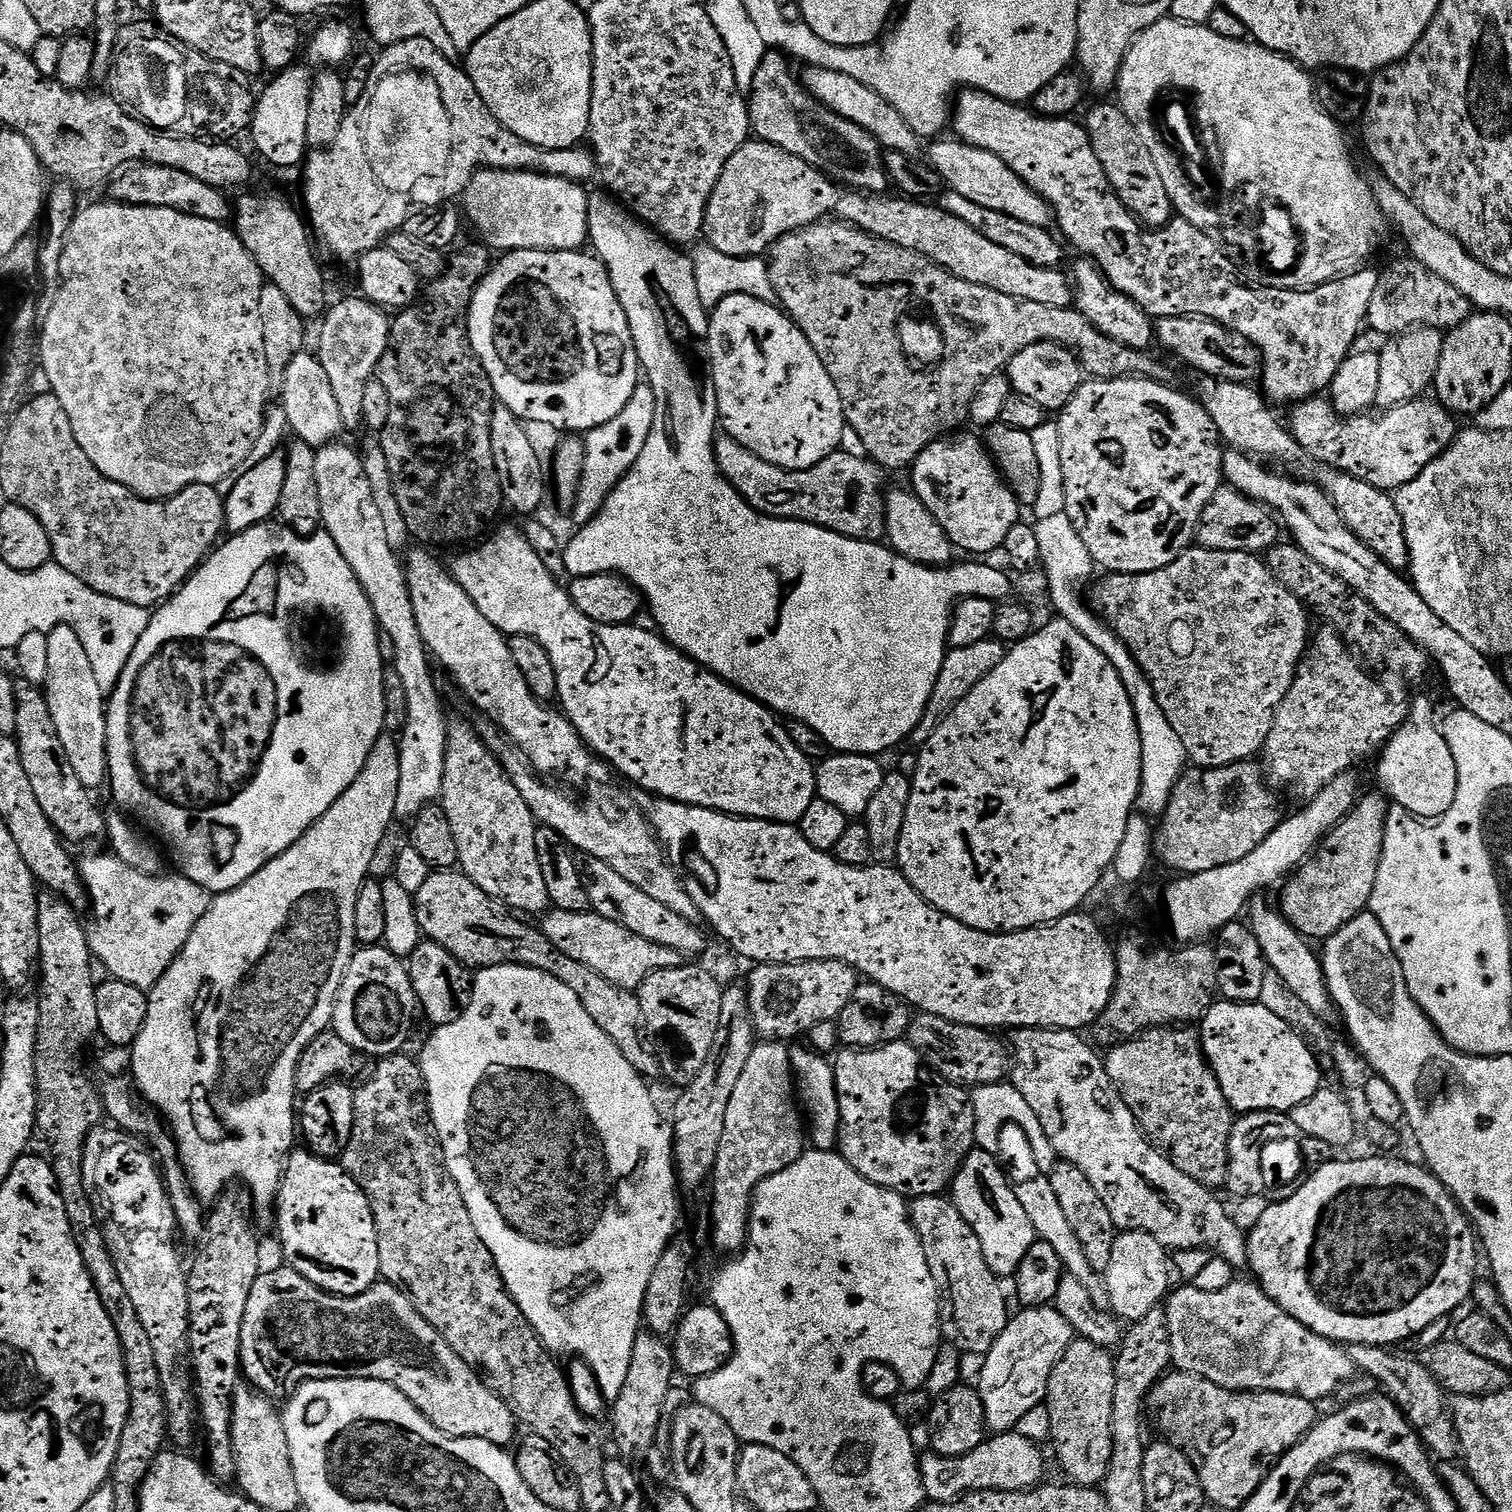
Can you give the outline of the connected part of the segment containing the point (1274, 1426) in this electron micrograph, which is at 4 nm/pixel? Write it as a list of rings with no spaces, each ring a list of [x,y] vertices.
[[[1179,1370],[1169,1371],[1159,1382],[1153,1386],[1152,1391],[1149,1392],[1146,1401],[1146,1412],[1152,1420],[1156,1423],[1156,1428],[1161,1432],[1163,1439],[1174,1445],[1178,1450],[1182,1450],[1182,1454],[1186,1454],[1186,1458],[1190,1458],[1190,1462],[1194,1466],[1194,1470],[1198,1474],[1198,1478],[1202,1482],[1202,1490],[1209,1505],[1217,1504],[1220,1508],[1232,1508],[1232,1510],[1239,1510],[1243,1504],[1256,1493],[1258,1486],[1264,1477],[1272,1471],[1275,1463],[1280,1457],[1285,1456],[1288,1451],[1295,1446],[1298,1441],[1303,1440],[1304,1435],[1312,1429],[1318,1419],[1316,1413],[1317,1405],[1313,1401],[1302,1398],[1301,1396],[1291,1396],[1290,1394],[1282,1394],[1281,1392],[1231,1392],[1222,1386],[1218,1386],[1214,1382],[1210,1382],[1206,1378],[1198,1378],[1191,1376],[1188,1372],[1181,1372]]]

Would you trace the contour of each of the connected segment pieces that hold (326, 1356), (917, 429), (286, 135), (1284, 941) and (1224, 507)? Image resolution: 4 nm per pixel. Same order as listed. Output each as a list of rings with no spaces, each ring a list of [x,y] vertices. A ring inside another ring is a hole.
[[[281,1266],[281,1268],[274,1269],[273,1272],[268,1272],[268,1270],[261,1271],[260,1277],[254,1282],[254,1290],[250,1290],[250,1302],[246,1302],[246,1314],[244,1315],[242,1334],[240,1335],[240,1366],[243,1379],[251,1387],[255,1388],[257,1392],[267,1396],[273,1402],[287,1401],[288,1397],[305,1380],[349,1380],[350,1378],[362,1378],[363,1380],[386,1382],[390,1386],[402,1390],[402,1394],[406,1394],[406,1398],[414,1404],[416,1409],[435,1428],[442,1430],[448,1436],[482,1438],[483,1440],[494,1442],[499,1448],[508,1448],[511,1445],[511,1440],[516,1436],[516,1428],[518,1429],[518,1421],[510,1409],[508,1409],[508,1402],[498,1398],[498,1394],[494,1394],[488,1389],[488,1385],[484,1383],[481,1373],[477,1372],[476,1369],[466,1362],[462,1362],[462,1358],[458,1358],[458,1354],[454,1354],[454,1350],[450,1350],[446,1338],[442,1338],[442,1334],[438,1330],[434,1330],[434,1326],[430,1326],[430,1322],[426,1322],[426,1318],[422,1318],[422,1314],[418,1314],[418,1310],[414,1310],[408,1295],[405,1292],[399,1292],[393,1284],[377,1282],[373,1284],[370,1290],[366,1290],[357,1296],[332,1296],[329,1292],[324,1292],[318,1286],[314,1286],[306,1278],[302,1278],[302,1274],[298,1274],[293,1268]]]
[[[819,220],[780,237],[772,245],[766,263],[779,307],[800,327],[802,334],[806,334],[810,346],[814,346],[814,354],[822,358],[826,374],[830,374],[834,381],[838,398],[842,398],[847,427],[854,429],[858,438],[862,438],[868,459],[885,470],[911,469],[926,446],[955,433],[959,429],[956,427],[969,419],[978,386],[982,386],[986,378],[997,375],[1011,362],[1014,354],[1038,342],[1061,344],[1068,348],[1085,373],[1097,380],[1117,380],[1123,376],[1145,376],[1159,384],[1167,384],[1170,380],[1166,365],[1159,364],[1141,349],[1122,346],[1120,342],[1106,338],[1075,307],[1042,306],[1038,302],[1010,298],[1010,294],[998,294],[998,290],[990,290],[986,286],[974,286],[974,282],[962,282],[962,278],[930,262],[930,258],[866,234],[844,220]],[[908,291],[928,304],[932,311],[931,319],[940,328],[944,339],[944,357],[931,370],[915,372],[916,368],[897,340],[896,308],[903,306],[904,292]]]
[[[293,66],[283,69],[277,80],[268,84],[268,89],[259,93],[256,110],[252,114],[250,137],[262,155],[268,156],[272,164],[280,168],[292,168],[305,159],[308,143],[306,142],[306,114],[310,110],[313,73],[304,68]]]
[[[1256,898],[1251,901],[1250,927],[1256,935],[1258,945],[1267,960],[1267,967],[1276,972],[1277,976],[1285,983],[1295,997],[1300,998],[1306,1004],[1307,1009],[1312,1010],[1320,1020],[1331,1022],[1337,1019],[1338,1013],[1332,996],[1328,992],[1328,983],[1324,977],[1324,966],[1321,957],[1311,948],[1313,945],[1305,939],[1295,926],[1289,923],[1279,911],[1274,910],[1266,901]]]
[[[1222,486],[1216,491],[1214,498],[1206,502],[1206,510],[1202,510],[1200,524],[1196,527],[1195,543],[1212,552],[1262,554],[1281,539],[1280,532],[1282,536],[1277,517],[1263,504],[1257,504],[1255,500],[1242,495],[1237,488]]]

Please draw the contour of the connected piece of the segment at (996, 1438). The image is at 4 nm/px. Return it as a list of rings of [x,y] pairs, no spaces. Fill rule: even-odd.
[[[1015,1430],[989,1435],[970,1454],[961,1456],[939,1456],[931,1450],[919,1457],[920,1477],[925,1497],[933,1504],[948,1504],[951,1500],[959,1500],[971,1492],[1027,1492],[1039,1485],[1044,1476],[1044,1452],[1039,1443],[1024,1438]]]

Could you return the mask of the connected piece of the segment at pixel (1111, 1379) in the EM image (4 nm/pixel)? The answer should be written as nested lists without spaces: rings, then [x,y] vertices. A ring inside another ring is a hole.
[[[1073,1339],[1054,1366],[1048,1383],[1046,1405],[1052,1427],[1050,1444],[1056,1447],[1060,1468],[1076,1486],[1100,1486],[1112,1457],[1112,1419],[1116,1362],[1113,1353],[1089,1340]]]

